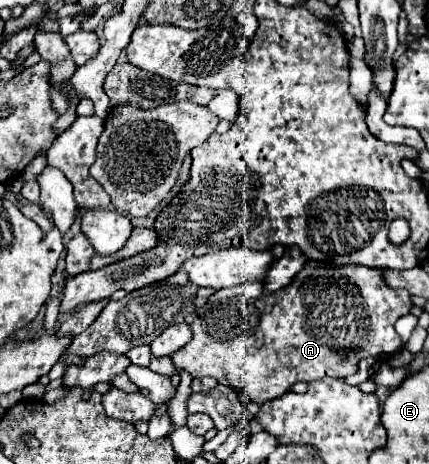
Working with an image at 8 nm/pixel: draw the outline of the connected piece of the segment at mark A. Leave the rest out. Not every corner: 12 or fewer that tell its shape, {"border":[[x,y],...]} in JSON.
{"border":[[307,261],[171,355],[263,405],[403,347],[409,291]]}

